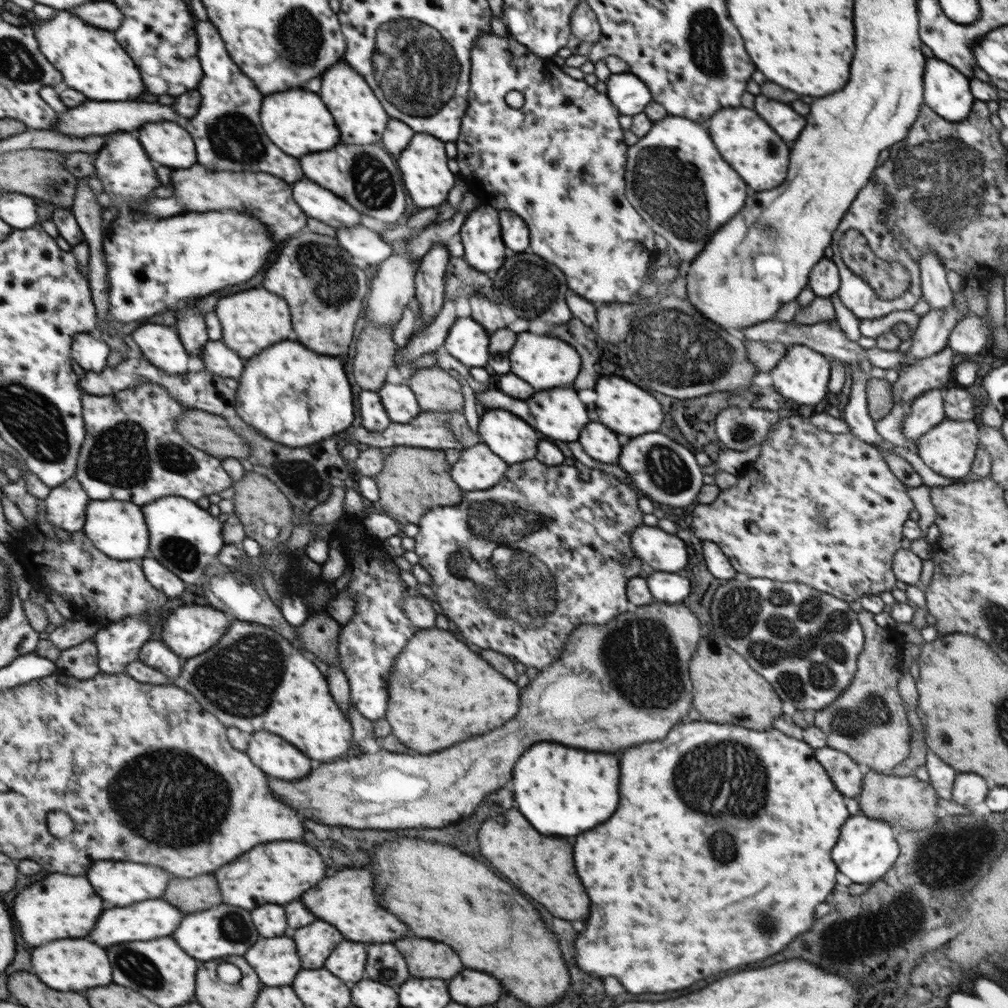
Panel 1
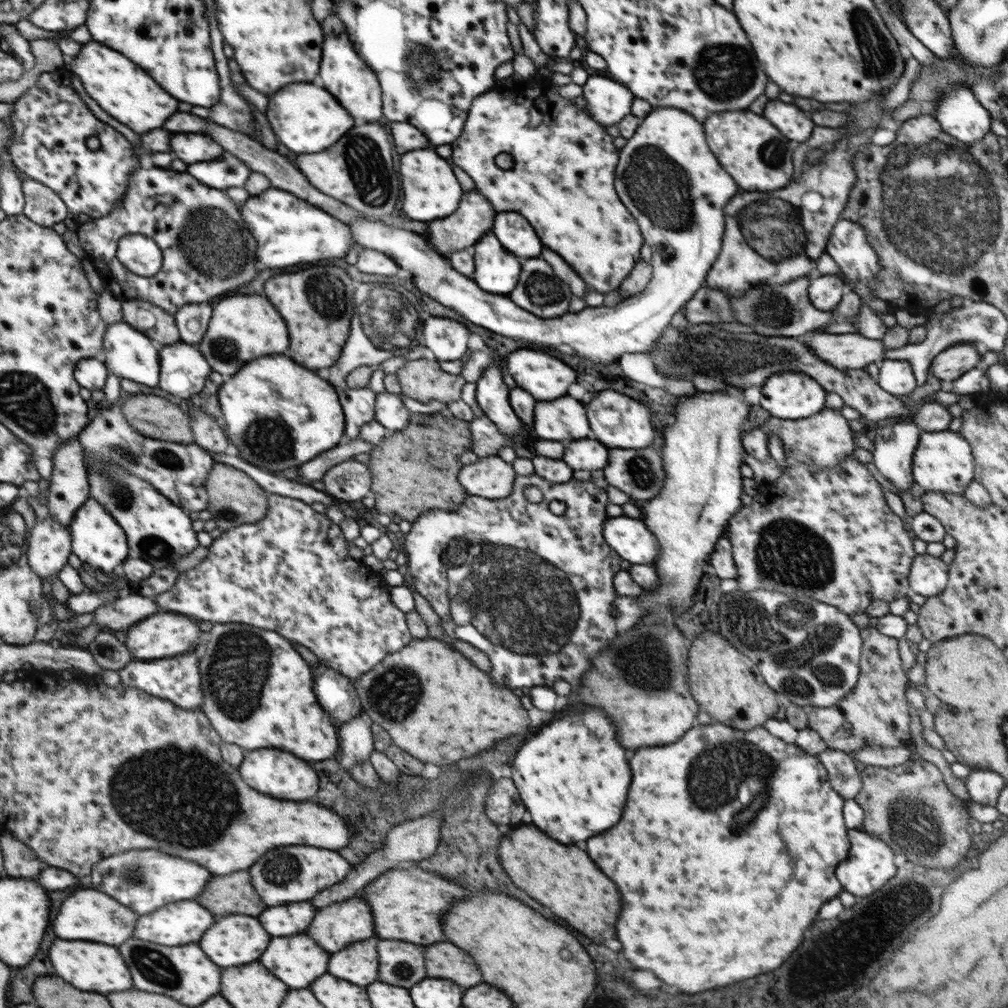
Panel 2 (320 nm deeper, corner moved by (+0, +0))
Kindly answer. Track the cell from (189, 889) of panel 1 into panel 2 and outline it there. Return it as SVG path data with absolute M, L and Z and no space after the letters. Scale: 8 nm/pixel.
M248 872L214 876L214 880L210 880L210 888L206 888L202 896L195 900L200 904L206 904L205 907L210 908L210 912L218 912L218 916L228 914L260 916L266 910L266 904L256 894Z

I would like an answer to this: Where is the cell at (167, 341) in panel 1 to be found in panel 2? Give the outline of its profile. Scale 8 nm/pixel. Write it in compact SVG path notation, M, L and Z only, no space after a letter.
M121 320L108 326L104 340L104 359L109 365L110 372L120 378L128 378L128 380L134 380L134 382L140 382L146 386L157 386L160 382L160 347L148 334Z

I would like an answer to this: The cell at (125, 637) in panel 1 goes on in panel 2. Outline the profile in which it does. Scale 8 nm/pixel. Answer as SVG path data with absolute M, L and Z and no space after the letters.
M272 493L268 501L268 510L264 519L258 523L243 524L240 527L223 531L221 536L213 540L212 544L207 547L208 555L203 562L200 562L198 566L188 571L180 573L170 590L156 596L154 600L158 603L159 610L162 610L162 612L178 613L192 617L194 620L203 620L204 622L220 622L222 624L236 622L249 624L256 628L272 630L280 634L280 636L286 637L290 642L297 642L308 647L321 660L320 664L338 671L351 680L356 680L365 672L372 670L386 656L394 654L407 644L410 644L413 636L407 627L405 613L396 608L396 605L390 598L390 586L385 582L385 579L376 574L370 567L351 558L347 550L348 541L345 539L339 524L334 524L334 521L330 520L325 514L316 512L309 504L298 499Z

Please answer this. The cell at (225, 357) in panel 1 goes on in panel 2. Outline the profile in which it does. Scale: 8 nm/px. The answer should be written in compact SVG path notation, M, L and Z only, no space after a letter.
M180 340L172 345L161 346L160 354L160 382L157 386L166 390L168 394L179 396L185 400L193 394L199 394L204 388L207 376L212 372L211 366L204 359L204 355L200 353L200 349L196 345L188 345Z

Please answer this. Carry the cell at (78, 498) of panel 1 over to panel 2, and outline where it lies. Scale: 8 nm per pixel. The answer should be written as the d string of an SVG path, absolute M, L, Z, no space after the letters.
M56 516L38 522L27 532L25 547L28 549L30 568L45 583L45 578L58 576L72 554L72 533Z

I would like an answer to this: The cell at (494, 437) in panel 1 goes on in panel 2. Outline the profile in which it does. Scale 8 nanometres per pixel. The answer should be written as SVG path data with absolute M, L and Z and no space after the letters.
M494 362L486 367L486 370L482 373L482 376L475 382L476 390L475 397L477 403L482 409L483 415L485 415L503 434L510 437L512 440L516 440L516 436L520 436L522 432L522 424L518 420L518 416L514 414L514 410L510 404L508 404L508 386L504 384L504 376L500 373L500 369Z

